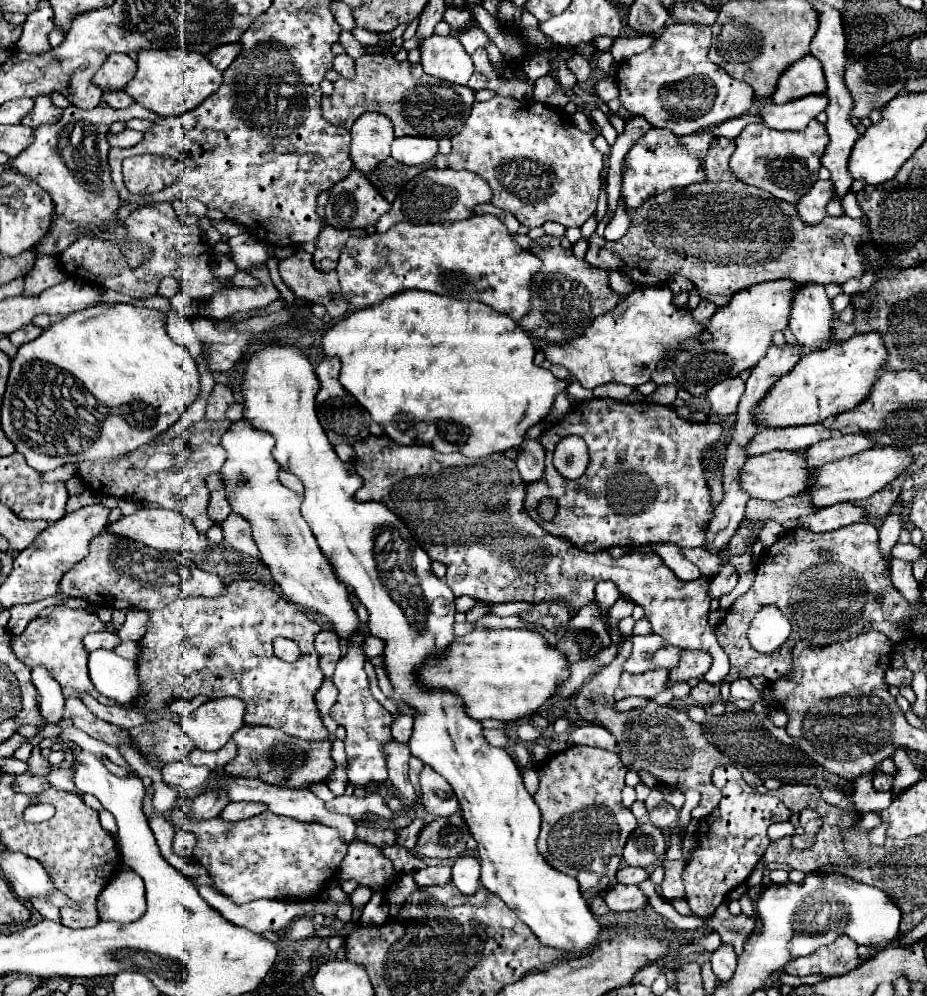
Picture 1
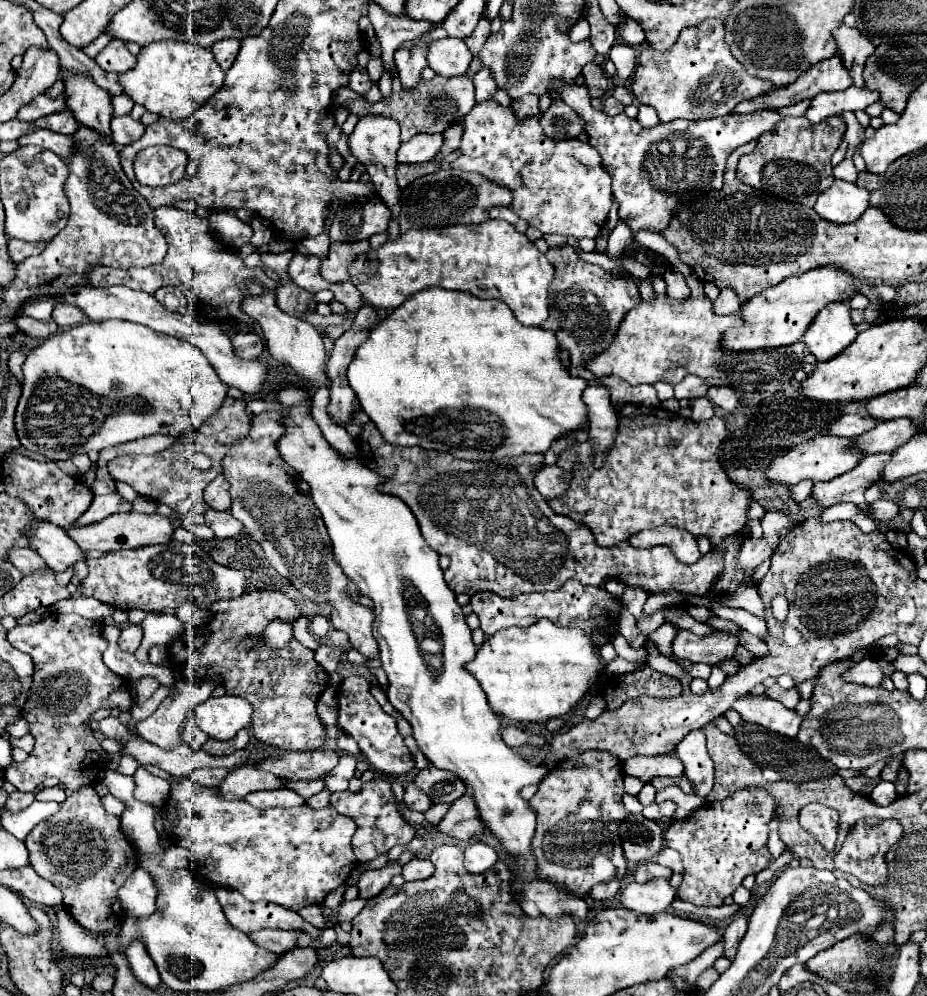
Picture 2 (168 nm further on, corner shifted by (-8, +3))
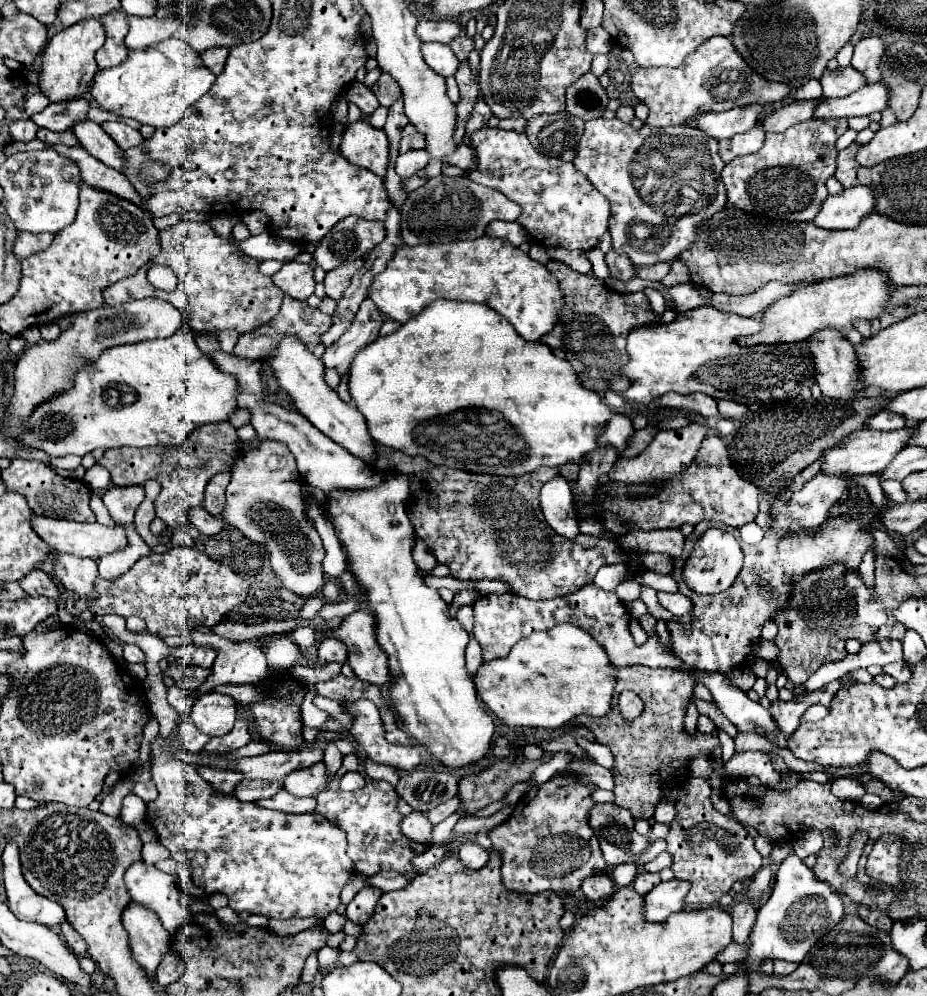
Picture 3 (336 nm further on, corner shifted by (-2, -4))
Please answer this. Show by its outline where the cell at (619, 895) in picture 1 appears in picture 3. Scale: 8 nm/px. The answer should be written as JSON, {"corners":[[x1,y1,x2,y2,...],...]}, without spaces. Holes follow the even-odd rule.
{"corners":[[680,880,660,882,644,896,644,910,642,916,648,922,662,922,672,912,684,908,684,896,690,890,690,884]]}

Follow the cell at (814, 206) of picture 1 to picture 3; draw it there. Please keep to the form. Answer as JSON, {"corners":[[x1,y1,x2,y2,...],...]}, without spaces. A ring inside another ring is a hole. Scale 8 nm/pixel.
{"corners":[[856,186,828,196,816,214,814,224,826,230,848,230,856,228,870,212,874,212,874,194,866,186]]}

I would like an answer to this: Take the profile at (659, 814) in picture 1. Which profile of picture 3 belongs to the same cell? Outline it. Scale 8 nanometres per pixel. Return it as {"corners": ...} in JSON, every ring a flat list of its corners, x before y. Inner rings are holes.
{"corners":[[662,800,658,806,656,806,656,812,654,812,654,820,656,822,664,822,664,824,670,824,676,816,676,810,674,810,674,802,666,802]]}

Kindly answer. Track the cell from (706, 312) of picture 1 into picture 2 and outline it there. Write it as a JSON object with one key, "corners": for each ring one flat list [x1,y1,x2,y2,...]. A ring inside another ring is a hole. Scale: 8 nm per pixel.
{"corners":[[722,289,720,291,720,295,718,295,718,299,714,301,714,311,718,313,718,315,728,315,728,313,738,313,742,309,742,301,740,301,740,297,736,295,736,291,734,289]]}

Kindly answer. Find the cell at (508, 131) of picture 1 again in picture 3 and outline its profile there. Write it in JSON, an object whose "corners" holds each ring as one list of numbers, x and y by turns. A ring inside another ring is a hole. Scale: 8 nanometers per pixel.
{"corners":[[480,128,472,132,470,144,476,146,476,168,468,170,468,178,476,184,490,186,494,190,500,190,506,198,516,202,522,208,522,214,518,218,518,224,536,238,542,246,560,246,566,250,590,250,594,248,602,234,608,230,608,218,610,218,610,204,608,200,590,184,590,180,574,168,572,162,562,162,556,156,544,156,536,152,536,148,528,142,524,134,518,132,506,132,500,128]]}

